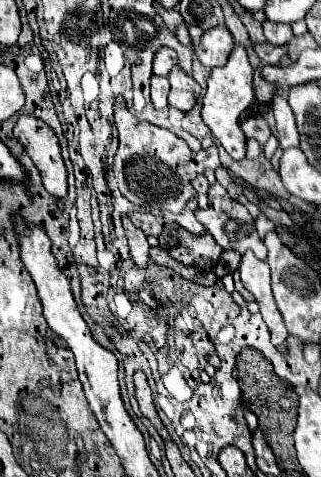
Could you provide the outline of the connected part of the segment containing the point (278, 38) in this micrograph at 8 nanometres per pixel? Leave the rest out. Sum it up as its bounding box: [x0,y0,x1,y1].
[263,20,293,46]

